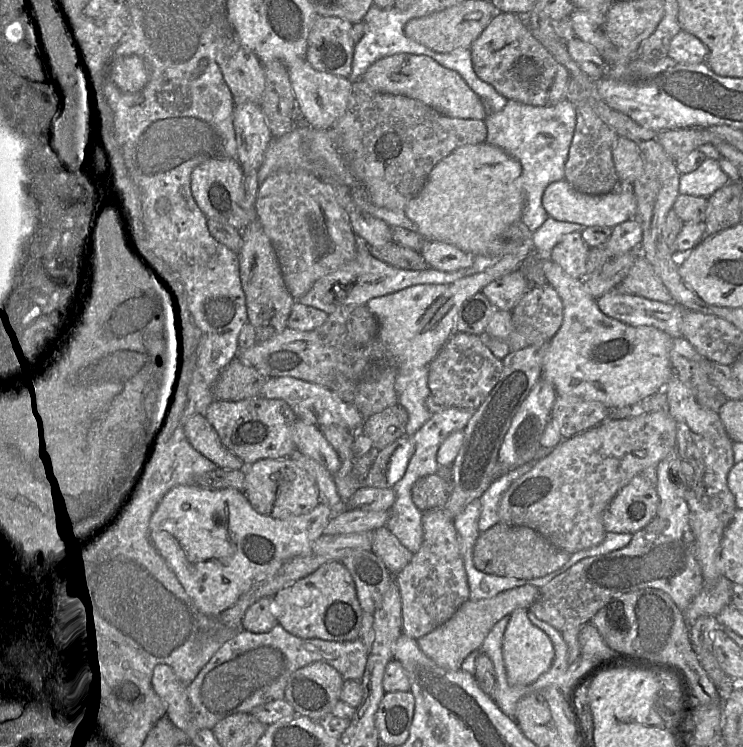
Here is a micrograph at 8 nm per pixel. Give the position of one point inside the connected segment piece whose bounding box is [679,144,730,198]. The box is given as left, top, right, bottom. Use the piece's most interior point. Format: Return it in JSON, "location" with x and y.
{"location":[708,177]}

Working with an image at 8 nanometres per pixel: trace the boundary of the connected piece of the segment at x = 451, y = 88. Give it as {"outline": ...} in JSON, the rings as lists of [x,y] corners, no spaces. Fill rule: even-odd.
{"outline":[[[398,53],[384,57],[366,70],[362,80],[377,92],[408,96],[451,118],[484,121],[487,117],[481,98],[464,79],[425,55]]]}

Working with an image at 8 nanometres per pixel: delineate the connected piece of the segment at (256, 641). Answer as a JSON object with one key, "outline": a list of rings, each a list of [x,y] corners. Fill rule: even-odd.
{"outline":[[[280,624],[265,633],[242,630],[224,643],[187,685],[196,726],[212,730],[220,720],[229,715],[251,713],[259,705],[284,699],[291,674],[313,662],[330,665],[343,679],[360,680],[366,660],[367,649],[360,638],[352,641],[300,638],[286,631]]]}

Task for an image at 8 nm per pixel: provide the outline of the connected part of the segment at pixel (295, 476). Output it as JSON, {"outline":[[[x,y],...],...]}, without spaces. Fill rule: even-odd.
{"outline":[[[291,457],[263,459],[247,465],[243,491],[255,511],[273,518],[306,514],[320,503],[314,479]]]}

